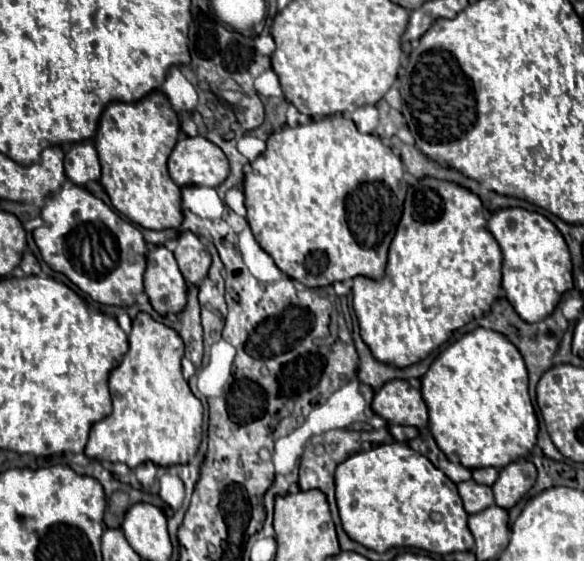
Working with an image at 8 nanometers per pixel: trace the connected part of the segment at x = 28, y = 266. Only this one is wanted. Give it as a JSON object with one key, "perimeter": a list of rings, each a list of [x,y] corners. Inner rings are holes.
{"perimeter":[[[27,250],[25,254],[23,254],[23,260],[21,260],[21,270],[27,274],[27,276],[37,276],[39,272],[41,272],[41,268],[39,268],[39,262],[35,260],[35,256]]]}

